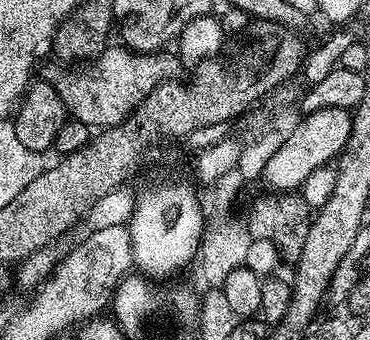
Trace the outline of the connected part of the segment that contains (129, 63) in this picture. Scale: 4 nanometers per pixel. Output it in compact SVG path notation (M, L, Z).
M124 45L113 46L106 46L95 60L95 66L97 66L97 87L87 87L91 83L87 77L67 77L61 73L53 79L54 87L66 107L66 112L72 118L74 116L79 122L89 127L97 127L96 129L114 127L114 125L122 123L126 116L132 114L134 108L143 102L159 84L180 78L182 69L185 69L185 65L179 55L171 49L136 52Z

